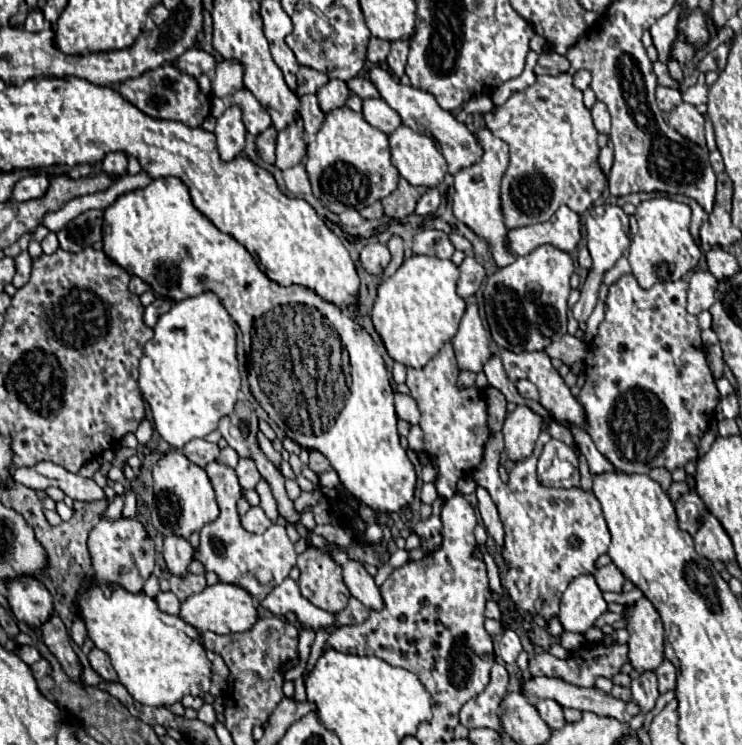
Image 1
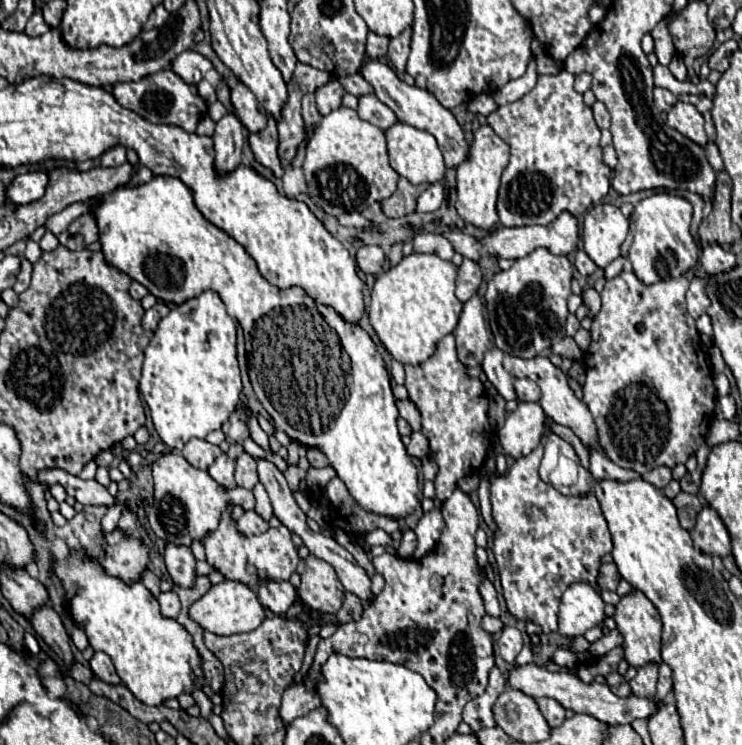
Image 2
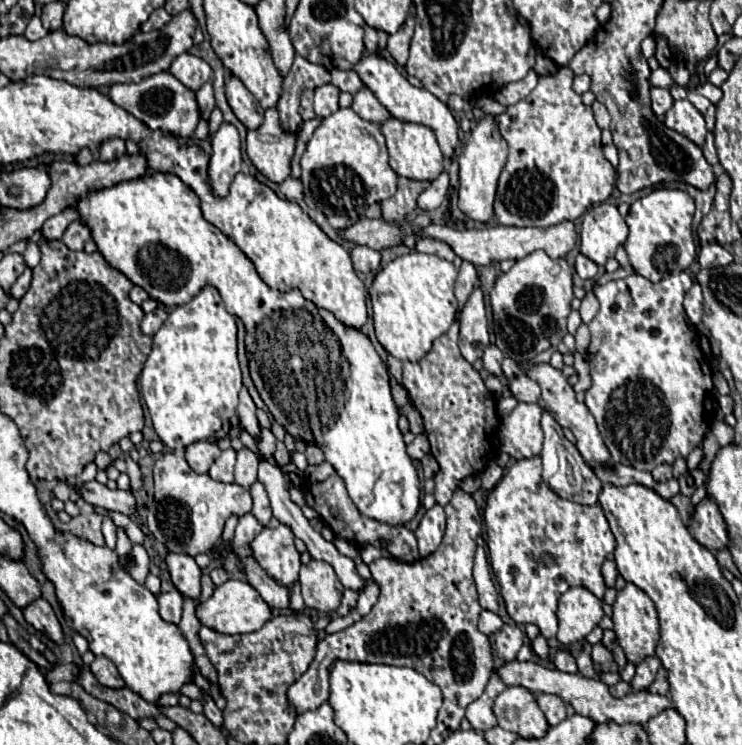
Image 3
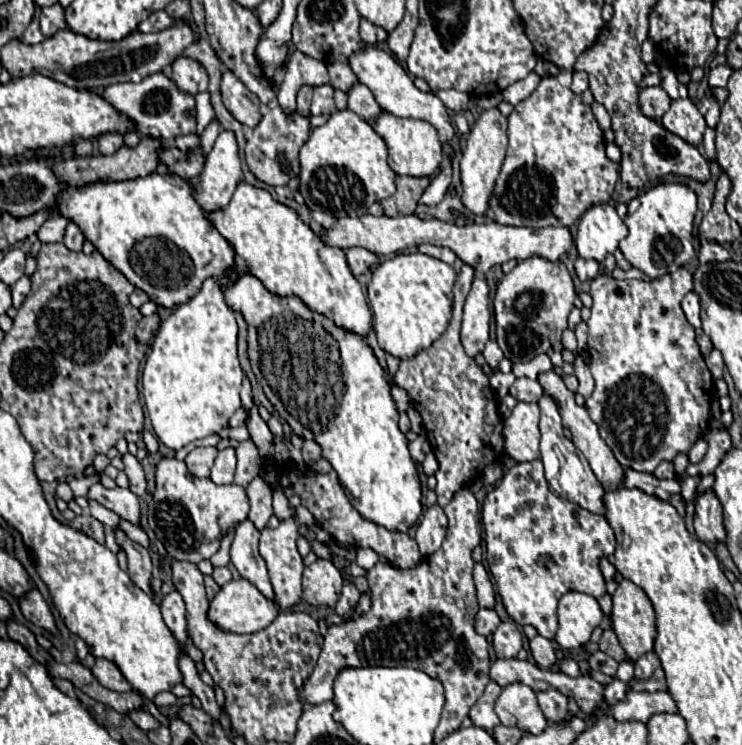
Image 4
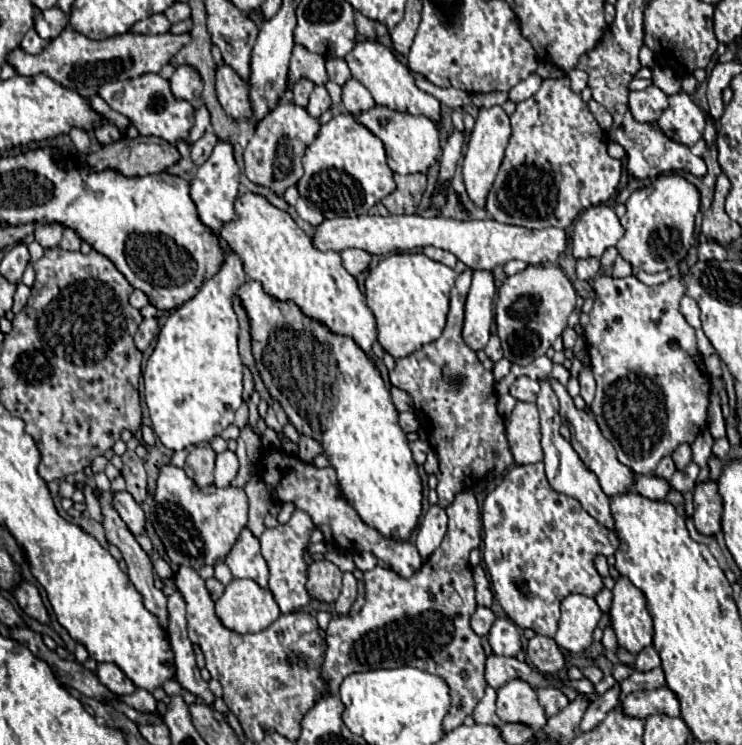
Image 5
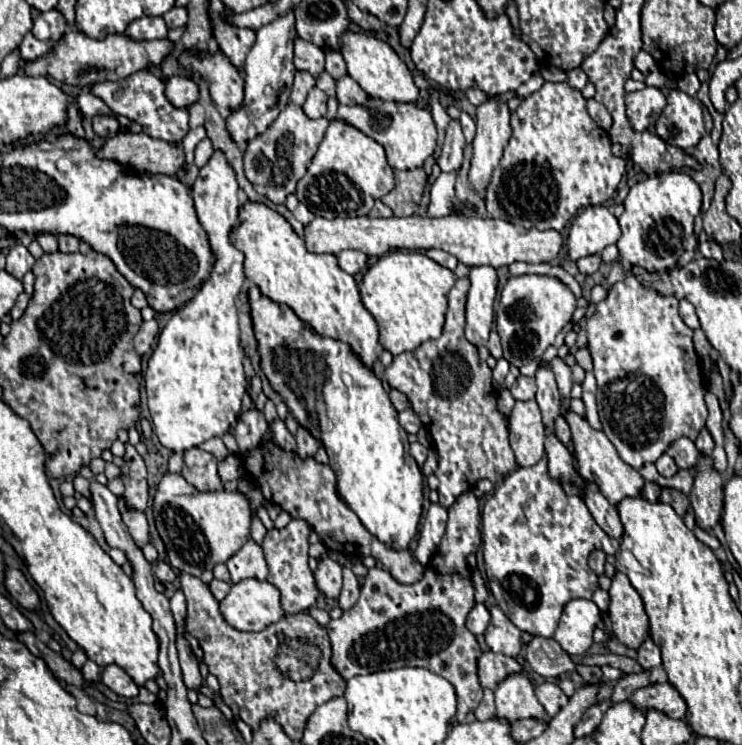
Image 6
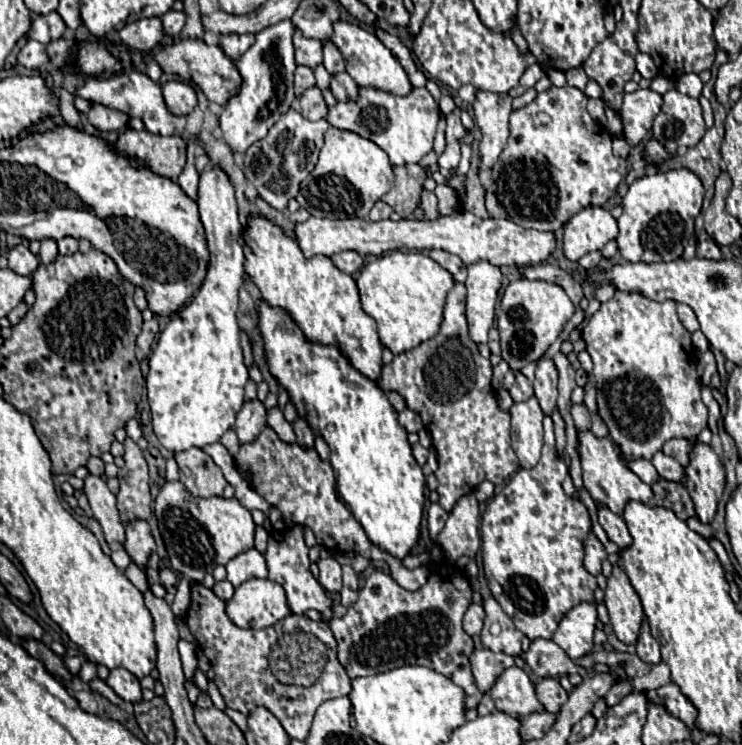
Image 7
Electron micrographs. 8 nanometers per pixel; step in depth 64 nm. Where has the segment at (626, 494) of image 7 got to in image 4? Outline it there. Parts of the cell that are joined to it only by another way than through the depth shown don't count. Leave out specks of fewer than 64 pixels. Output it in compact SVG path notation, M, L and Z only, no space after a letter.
M552 370L546 372L546 374L540 374L538 376L538 382L542 384L542 388L554 396L556 404L558 404L558 410L560 410L560 416L562 416L562 426L568 428L572 432L572 442L574 446L584 454L584 458L588 460L590 468L594 470L596 478L600 480L600 484L606 488L606 490L618 490L624 482L624 468L618 464L618 460L614 460L614 454L610 452L610 446L600 438L600 432L598 432L598 426L590 420L586 408L580 408L576 402L574 402L574 394L564 386L562 378L558 374L554 374Z

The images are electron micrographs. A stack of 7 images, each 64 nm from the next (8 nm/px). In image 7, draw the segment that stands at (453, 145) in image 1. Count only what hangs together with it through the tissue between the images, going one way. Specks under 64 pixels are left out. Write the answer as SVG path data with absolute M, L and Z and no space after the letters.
M338 20L338 22L334 22L334 32L332 32L330 40L342 52L342 56L346 60L346 72L356 80L358 86L382 88L382 90L388 90L388 92L394 92L394 94L400 94L400 96L404 96L404 94L408 94L412 90L412 84L410 84L404 68L390 54L390 50L376 38L374 32L364 30L358 24Z

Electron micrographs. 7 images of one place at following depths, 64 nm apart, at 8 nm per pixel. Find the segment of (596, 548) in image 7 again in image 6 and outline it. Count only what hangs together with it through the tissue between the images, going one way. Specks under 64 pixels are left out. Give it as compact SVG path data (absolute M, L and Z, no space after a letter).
M592 550L590 558L588 558L588 564L592 568L594 574L604 574L604 562L606 562L606 554L602 550Z

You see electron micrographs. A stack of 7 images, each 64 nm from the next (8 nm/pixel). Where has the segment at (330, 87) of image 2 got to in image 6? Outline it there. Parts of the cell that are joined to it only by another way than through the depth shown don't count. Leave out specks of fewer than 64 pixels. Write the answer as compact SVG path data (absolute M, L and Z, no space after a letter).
M314 86L314 88L308 92L308 98L306 98L304 106L302 106L304 114L306 114L308 118L326 116L326 98L328 98L328 96L326 96L320 88Z

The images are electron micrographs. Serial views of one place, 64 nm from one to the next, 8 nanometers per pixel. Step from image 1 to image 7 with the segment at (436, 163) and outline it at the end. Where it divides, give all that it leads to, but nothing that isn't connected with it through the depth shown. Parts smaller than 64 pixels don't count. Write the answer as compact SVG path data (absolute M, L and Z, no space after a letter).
M360 86L358 98L350 102L336 102L336 106L330 106L326 120L338 130L348 130L372 140L388 154L392 164L402 166L420 162L432 150L438 126L438 104L426 88L414 88L406 96L396 96L386 90Z

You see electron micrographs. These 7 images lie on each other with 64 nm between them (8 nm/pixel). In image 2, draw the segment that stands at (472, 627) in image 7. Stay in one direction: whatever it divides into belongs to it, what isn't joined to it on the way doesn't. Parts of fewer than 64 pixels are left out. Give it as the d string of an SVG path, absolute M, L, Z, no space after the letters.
M484 616L482 618L482 628L488 632L488 634L496 634L496 632L500 632L502 628L504 628L504 624L502 624L502 620L500 618L494 618L494 616Z

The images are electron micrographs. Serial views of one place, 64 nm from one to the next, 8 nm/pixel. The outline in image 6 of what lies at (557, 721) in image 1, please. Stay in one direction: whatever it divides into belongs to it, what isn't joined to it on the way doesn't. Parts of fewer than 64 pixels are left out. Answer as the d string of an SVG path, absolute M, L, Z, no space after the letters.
M542 682L540 686L536 686L536 696L540 700L540 704L546 708L548 716L556 716L558 710L568 702L568 696L560 690L560 686L556 682Z

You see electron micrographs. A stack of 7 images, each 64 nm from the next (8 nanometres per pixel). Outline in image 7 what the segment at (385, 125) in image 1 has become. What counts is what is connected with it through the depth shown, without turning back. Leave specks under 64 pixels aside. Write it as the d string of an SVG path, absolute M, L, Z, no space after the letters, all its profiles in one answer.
M346 72L332 74L330 90L332 90L334 98L336 98L336 100L340 100L340 102L354 100L354 98L358 96L358 84L356 84L356 82L346 74Z

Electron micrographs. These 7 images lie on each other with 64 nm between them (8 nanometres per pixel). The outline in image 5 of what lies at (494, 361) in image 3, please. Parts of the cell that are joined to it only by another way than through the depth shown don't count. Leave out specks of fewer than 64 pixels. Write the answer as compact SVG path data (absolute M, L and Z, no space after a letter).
M492 334L490 336L490 340L488 340L488 344L486 344L486 354L488 354L488 358L490 360L500 360L502 358L502 348L500 348L500 340L498 340L498 336L496 334Z

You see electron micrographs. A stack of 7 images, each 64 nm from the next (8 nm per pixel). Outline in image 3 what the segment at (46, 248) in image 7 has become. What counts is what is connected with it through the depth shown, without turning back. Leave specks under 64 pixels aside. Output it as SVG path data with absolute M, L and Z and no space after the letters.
M66 208L66 210L60 212L58 216L48 218L46 224L42 226L42 238L44 238L44 240L60 240L62 234L64 234L64 230L66 230L66 226L68 226L70 222L74 222L76 218L78 218L78 214L76 214L74 208Z

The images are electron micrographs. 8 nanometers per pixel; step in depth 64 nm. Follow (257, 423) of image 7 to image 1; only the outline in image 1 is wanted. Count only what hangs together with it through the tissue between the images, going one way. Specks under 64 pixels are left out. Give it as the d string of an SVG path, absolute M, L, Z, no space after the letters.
M240 458L236 466L236 476L240 480L242 488L254 488L260 480L260 474L256 470L256 464L252 458Z

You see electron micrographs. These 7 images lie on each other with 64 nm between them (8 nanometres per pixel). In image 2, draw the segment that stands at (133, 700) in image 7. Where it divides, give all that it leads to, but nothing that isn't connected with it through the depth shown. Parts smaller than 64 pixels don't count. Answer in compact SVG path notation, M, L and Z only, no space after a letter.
M96 652L96 654L92 656L90 668L92 668L94 676L100 678L102 682L106 682L106 684L120 684L120 682L122 682L122 680L118 678L116 670L114 670L114 664L112 664L110 656L106 656L104 652Z

